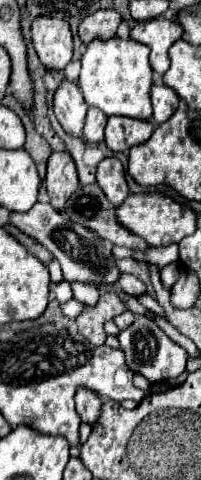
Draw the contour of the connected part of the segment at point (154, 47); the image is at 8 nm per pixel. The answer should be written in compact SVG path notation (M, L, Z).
M155 18L149 22L139 22L131 30L131 38L151 48L151 66L153 72L165 74L169 68L169 48L181 38L181 26L177 22Z

